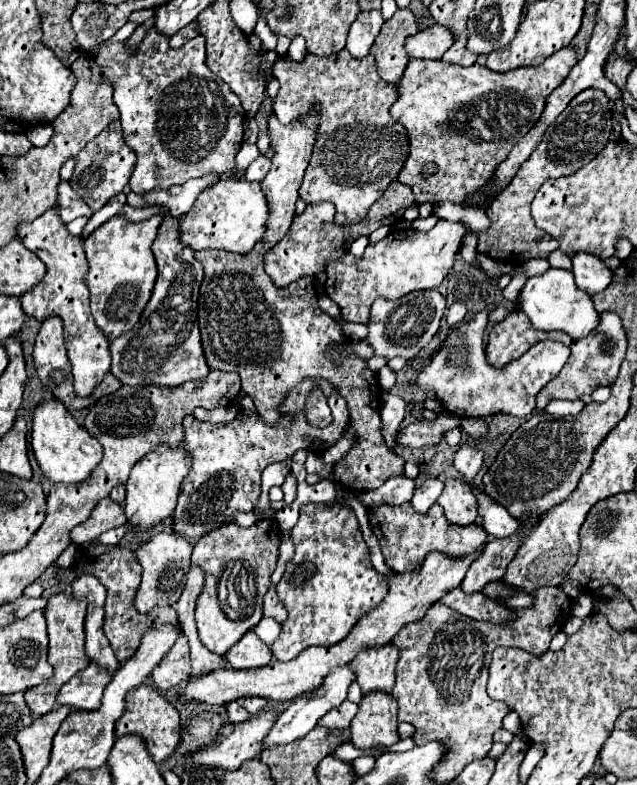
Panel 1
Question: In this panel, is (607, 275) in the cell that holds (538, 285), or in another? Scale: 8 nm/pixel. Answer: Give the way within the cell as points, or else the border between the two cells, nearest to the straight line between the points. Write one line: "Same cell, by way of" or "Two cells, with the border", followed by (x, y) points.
Two cells, with the border (570, 270), (573, 273), (575, 284), (582, 291), (587, 292), (587, 294), (589, 294), (590, 297), (592, 297)

